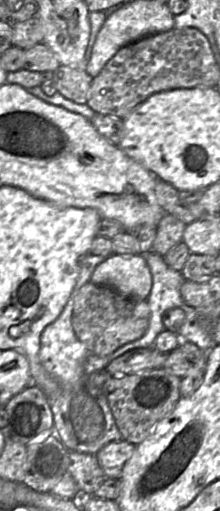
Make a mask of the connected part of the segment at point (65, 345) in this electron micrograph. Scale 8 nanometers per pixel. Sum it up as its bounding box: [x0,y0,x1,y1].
[39,254,124,454]

